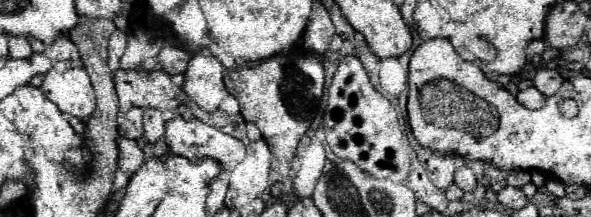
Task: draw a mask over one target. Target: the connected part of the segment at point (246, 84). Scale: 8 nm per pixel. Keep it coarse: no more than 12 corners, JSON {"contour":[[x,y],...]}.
{"contour":[[300,49],[222,81],[280,161],[324,97],[326,63]]}

